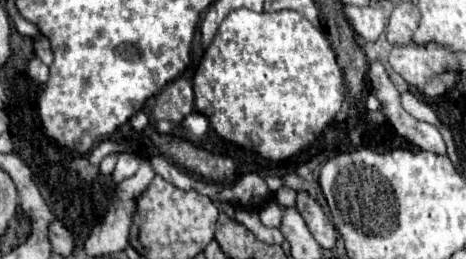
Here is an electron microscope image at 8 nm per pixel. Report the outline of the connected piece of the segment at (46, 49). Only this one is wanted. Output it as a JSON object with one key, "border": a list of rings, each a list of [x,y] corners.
{"border":[[[38,34],[36,38],[34,38],[34,54],[44,62],[44,64],[52,64],[52,50],[50,50],[50,42],[42,36],[42,34]]]}

